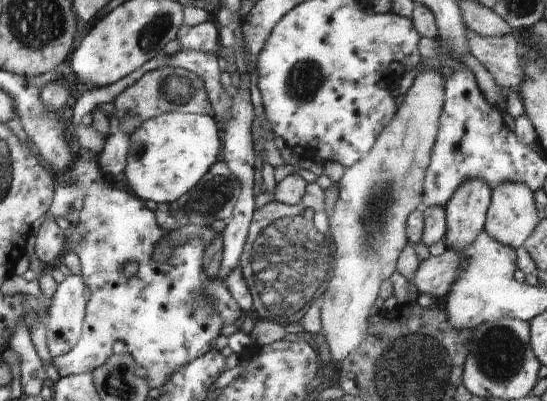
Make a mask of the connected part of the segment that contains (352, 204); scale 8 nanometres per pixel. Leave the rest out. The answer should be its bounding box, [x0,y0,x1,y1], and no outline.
[320,56,446,365]

